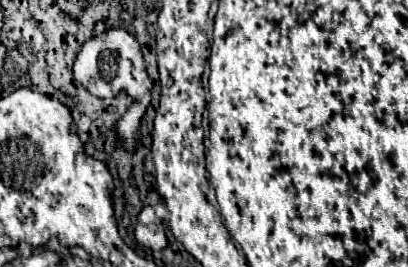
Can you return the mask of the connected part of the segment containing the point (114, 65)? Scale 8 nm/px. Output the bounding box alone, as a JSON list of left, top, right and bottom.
[74,26,152,150]

